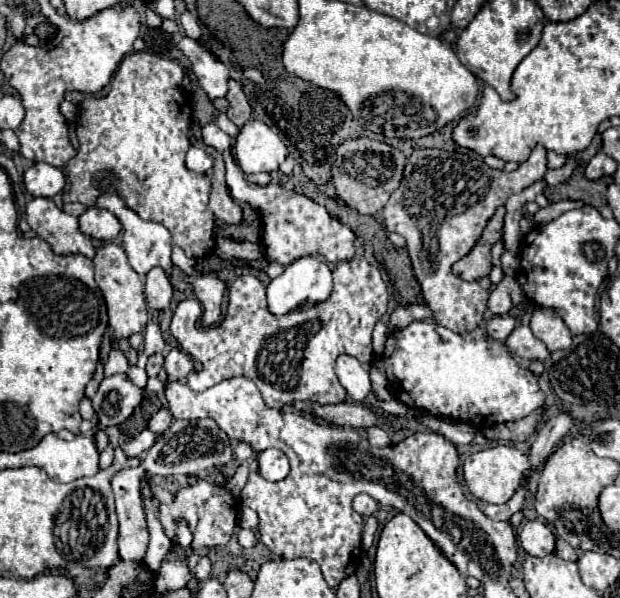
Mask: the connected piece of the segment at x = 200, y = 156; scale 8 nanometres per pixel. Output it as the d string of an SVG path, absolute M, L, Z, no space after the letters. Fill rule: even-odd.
M192 146L192 148L188 150L188 154L186 154L186 166L188 166L188 170L192 170L192 172L208 174L208 172L212 170L212 164L214 164L212 156L210 156L208 152L204 152L202 148Z

